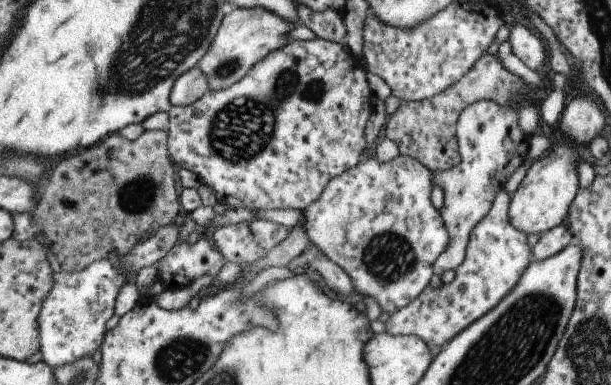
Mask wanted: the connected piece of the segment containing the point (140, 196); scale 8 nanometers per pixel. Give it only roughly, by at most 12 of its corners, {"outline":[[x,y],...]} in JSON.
{"outline":[[167,130],[57,162],[31,214],[63,272],[181,208]]}

